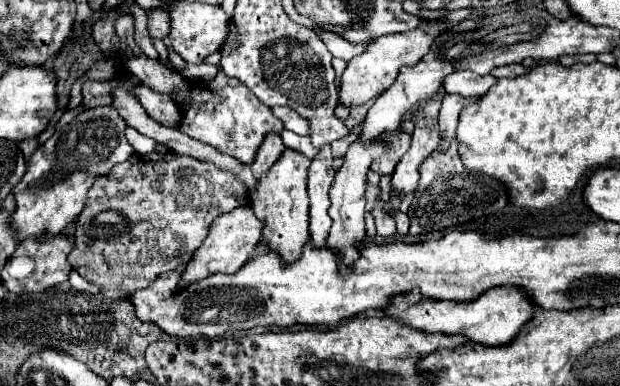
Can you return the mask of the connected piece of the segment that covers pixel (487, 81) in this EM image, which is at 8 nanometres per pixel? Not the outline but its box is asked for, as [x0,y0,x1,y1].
[443,73,495,97]

